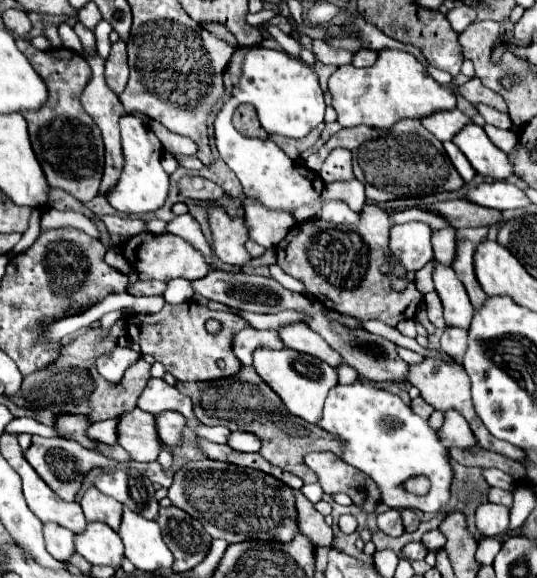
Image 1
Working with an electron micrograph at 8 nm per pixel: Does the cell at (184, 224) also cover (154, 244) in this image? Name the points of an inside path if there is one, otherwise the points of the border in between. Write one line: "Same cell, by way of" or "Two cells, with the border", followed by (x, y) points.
Two cells, with the border (166, 232), (186, 238), (196, 250), (199, 250), (199, 253), (204, 255), (210, 272)

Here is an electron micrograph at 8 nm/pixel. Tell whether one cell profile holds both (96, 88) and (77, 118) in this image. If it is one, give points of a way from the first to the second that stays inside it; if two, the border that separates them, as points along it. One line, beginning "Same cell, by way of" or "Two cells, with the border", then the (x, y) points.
Two cells, with the border (81, 54), (90, 65), (91, 78), (81, 93), (80, 102), (83, 109), (91, 116), (91, 119), (101, 130), (104, 143), (104, 171), (99, 194)

